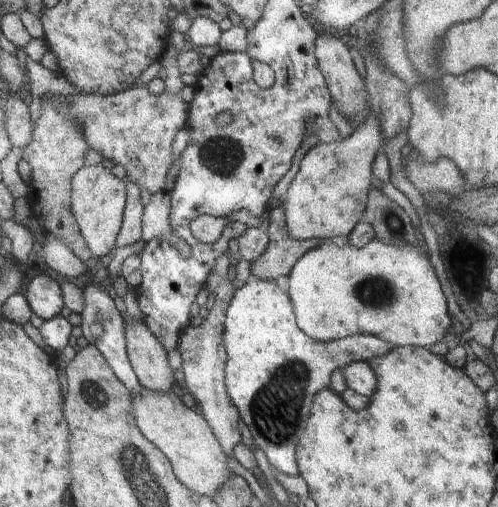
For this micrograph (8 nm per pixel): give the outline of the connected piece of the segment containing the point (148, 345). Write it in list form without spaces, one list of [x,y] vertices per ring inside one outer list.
[[[125,314],[128,354],[142,385],[154,392],[171,392],[175,371],[167,359],[167,350],[148,328],[144,319],[133,320]]]

